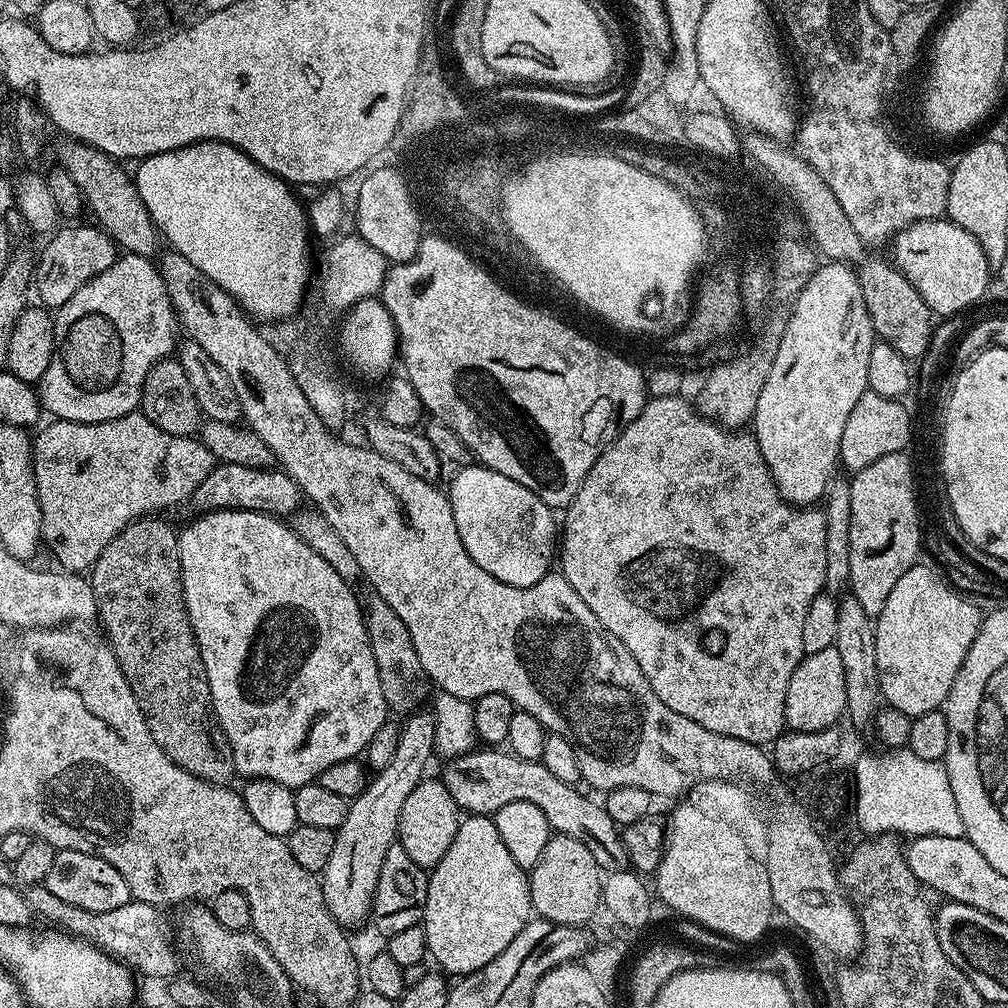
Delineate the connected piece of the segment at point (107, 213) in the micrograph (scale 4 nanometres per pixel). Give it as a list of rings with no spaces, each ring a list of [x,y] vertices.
[[[80,140],[64,143],[68,144],[62,145],[56,152],[57,158],[60,159],[57,160],[59,167],[66,169],[74,178],[74,182],[78,182],[78,190],[85,198],[87,211],[92,211],[92,216],[96,219],[93,221],[103,228],[108,237],[125,253],[155,257],[155,252],[161,251],[162,237],[138,194],[135,179],[129,173],[128,176],[124,173],[125,165]]]

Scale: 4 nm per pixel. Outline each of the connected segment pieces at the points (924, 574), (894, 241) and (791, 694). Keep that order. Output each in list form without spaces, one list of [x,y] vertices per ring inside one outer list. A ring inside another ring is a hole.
[[[917,562],[898,578],[894,590],[890,590],[890,598],[886,598],[886,606],[882,606],[882,614],[874,617],[874,655],[878,658],[878,682],[883,703],[913,718],[943,709],[950,686],[954,686],[954,678],[958,678],[958,670],[980,632],[982,619],[979,606],[971,604],[976,602],[957,592],[931,563],[924,563]]]
[[[919,220],[896,233],[890,241],[891,259],[902,275],[916,287],[929,310],[940,318],[955,317],[989,291],[988,259],[978,242],[953,220]]]
[[[835,646],[818,650],[818,654],[805,655],[804,661],[790,674],[790,686],[786,686],[785,725],[794,732],[817,732],[839,725],[846,712],[846,674],[842,674],[842,658]]]

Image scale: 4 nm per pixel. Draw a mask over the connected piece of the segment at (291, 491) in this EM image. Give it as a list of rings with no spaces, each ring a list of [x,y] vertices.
[[[217,463],[216,467],[202,478],[198,490],[190,497],[193,513],[203,514],[217,512],[223,508],[250,510],[251,512],[266,512],[269,516],[288,518],[301,511],[306,497],[300,487],[290,478],[287,472],[271,468],[251,468],[238,464]]]

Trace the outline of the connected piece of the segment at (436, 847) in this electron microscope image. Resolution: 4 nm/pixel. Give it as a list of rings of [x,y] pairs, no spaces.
[[[425,778],[406,798],[402,805],[402,818],[398,842],[414,862],[425,870],[435,869],[438,862],[442,862],[442,854],[450,850],[450,842],[454,842],[454,834],[458,834],[458,826],[462,819],[462,810],[454,802],[450,790],[446,790],[443,779]]]

